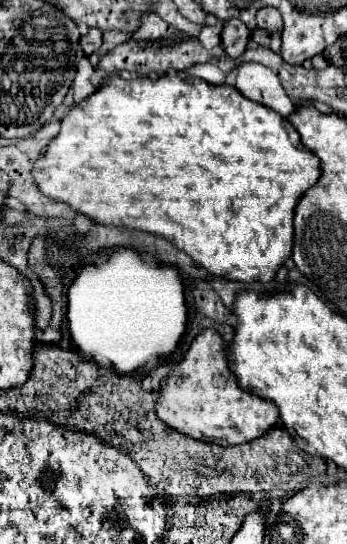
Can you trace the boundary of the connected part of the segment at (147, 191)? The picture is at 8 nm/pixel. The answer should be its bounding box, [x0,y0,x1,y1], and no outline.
[32,73,320,283]

